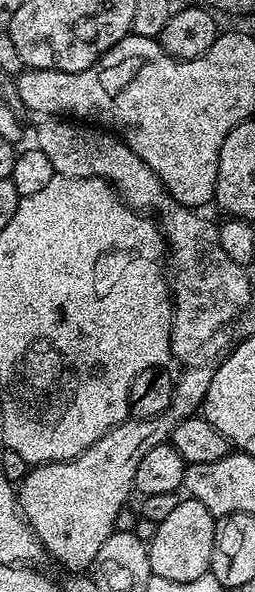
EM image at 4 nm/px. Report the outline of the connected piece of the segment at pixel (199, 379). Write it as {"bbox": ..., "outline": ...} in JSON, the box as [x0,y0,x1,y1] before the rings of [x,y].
{"bbox":[18,366,213,572],"outline":[[[192,366],[184,375],[176,378],[176,391],[172,397],[170,408],[153,418],[137,418],[125,420],[116,426],[102,440],[98,440],[86,452],[69,462],[47,462],[41,466],[33,466],[28,471],[23,482],[18,486],[18,501],[24,519],[32,526],[32,531],[38,540],[48,550],[49,559],[61,562],[68,572],[84,572],[87,566],[91,567],[97,561],[102,546],[107,538],[117,529],[116,521],[128,502],[128,497],[133,497],[136,485],[138,464],[142,464],[142,456],[150,452],[150,448],[167,443],[172,437],[172,429],[183,418],[191,418],[204,405],[204,393],[210,388],[213,367]]]}

